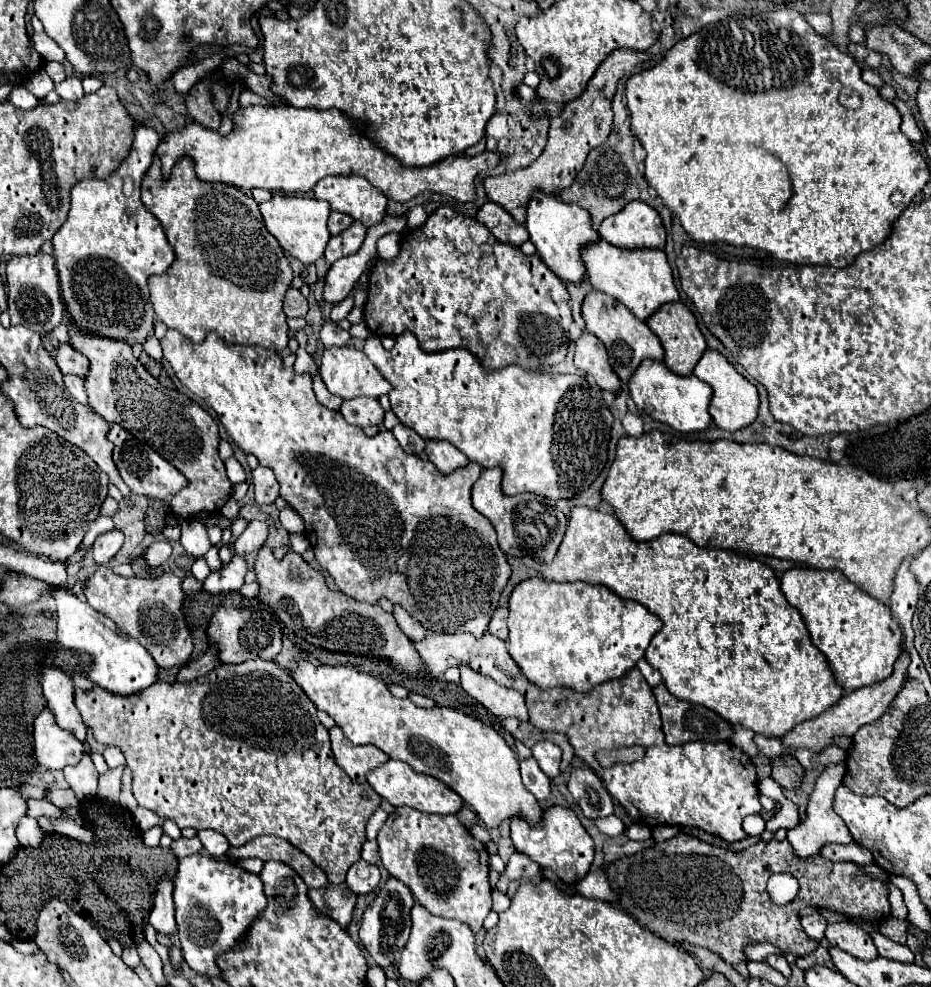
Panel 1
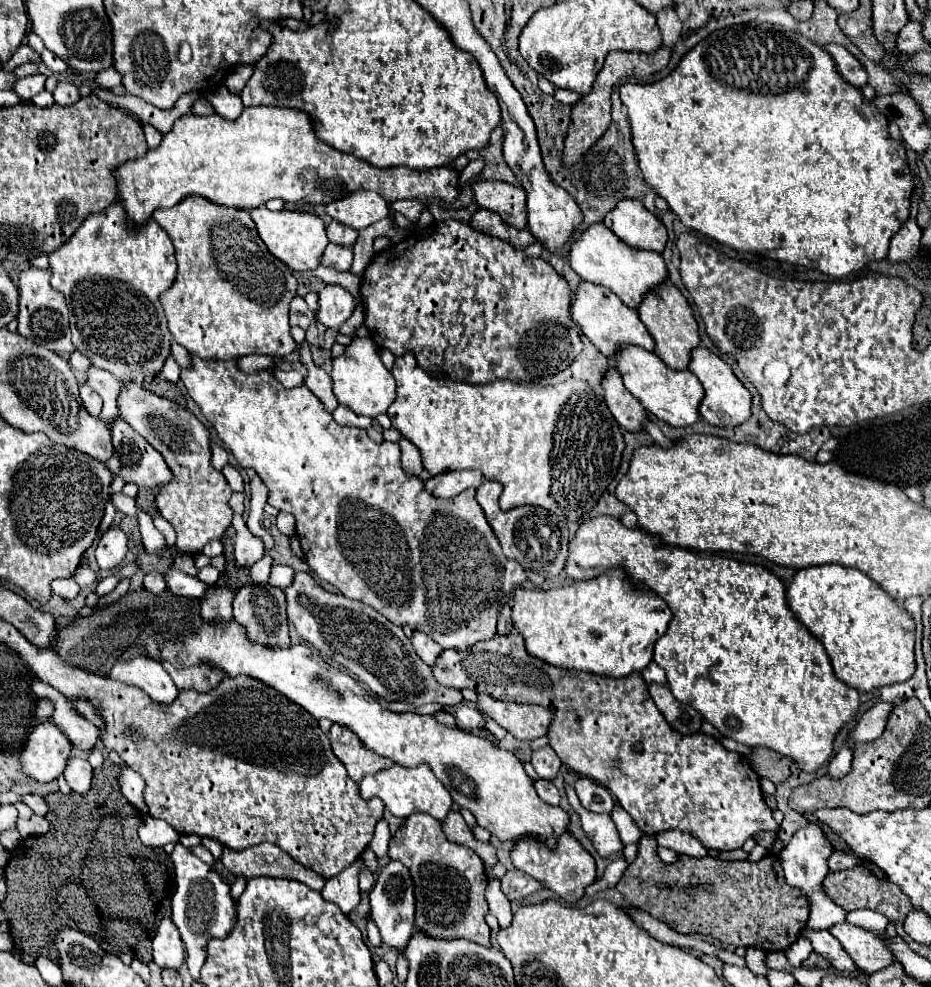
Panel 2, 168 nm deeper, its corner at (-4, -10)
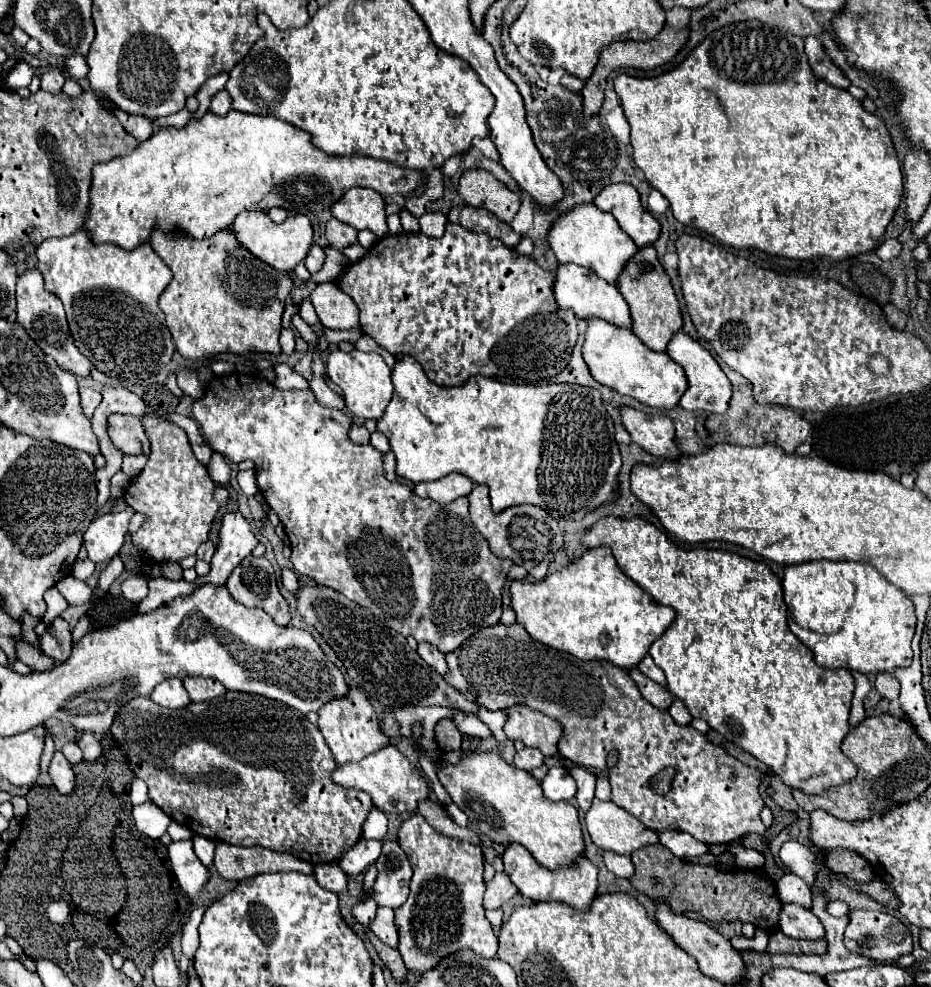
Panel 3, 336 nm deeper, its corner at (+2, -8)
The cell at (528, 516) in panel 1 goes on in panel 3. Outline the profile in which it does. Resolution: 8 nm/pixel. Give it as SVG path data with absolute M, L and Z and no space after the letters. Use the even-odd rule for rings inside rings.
M474 485L474 489L468 495L468 501L470 517L476 529L488 541L490 551L500 559L510 559L512 563L522 565L528 571L528 575L532 575L536 581L542 581L548 573L548 565L554 561L556 551L562 547L562 531L558 527L558 521L536 505L516 505L508 507L502 513L494 513L490 507L486 485Z

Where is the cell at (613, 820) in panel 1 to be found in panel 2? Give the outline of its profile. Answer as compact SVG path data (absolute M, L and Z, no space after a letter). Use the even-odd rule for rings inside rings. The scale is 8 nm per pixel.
M620 805L614 807L614 811L612 811L612 821L616 823L616 829L618 829L618 833L620 833L620 841L622 841L624 845L628 845L628 843L638 843L638 841L640 841L640 837L642 837L640 829L636 827L636 823L632 821L632 817L630 817Z

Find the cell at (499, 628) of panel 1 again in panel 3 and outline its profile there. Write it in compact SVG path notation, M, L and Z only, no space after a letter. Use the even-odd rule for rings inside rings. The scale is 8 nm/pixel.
M504 589L504 593L502 593L502 619L500 619L500 623L504 623L504 625L512 625L514 621L516 621L516 613L514 613L514 609L512 609L512 605L510 605L510 595L508 595L508 591Z

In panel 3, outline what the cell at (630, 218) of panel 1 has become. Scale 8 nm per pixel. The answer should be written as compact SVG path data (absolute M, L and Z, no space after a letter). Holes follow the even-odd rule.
M614 183L604 187L594 205L612 213L622 231L638 245L652 245L660 235L660 223L642 207L640 193L628 183Z

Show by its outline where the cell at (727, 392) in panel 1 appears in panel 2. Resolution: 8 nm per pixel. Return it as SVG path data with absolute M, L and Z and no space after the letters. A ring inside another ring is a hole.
M700 345L696 347L696 351L692 351L692 361L688 365L688 371L692 371L700 379L706 391L700 403L702 419L706 419L710 425L716 425L716 427L738 427L750 419L752 393L742 385L742 381L734 375L734 371L728 367L726 361L722 361L718 355L714 355L712 351Z

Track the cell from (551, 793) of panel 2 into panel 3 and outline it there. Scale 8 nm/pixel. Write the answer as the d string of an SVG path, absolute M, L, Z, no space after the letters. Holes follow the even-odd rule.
M556 765L548 769L548 775L542 781L542 789L544 789L544 795L552 801L562 801L562 799L570 801L576 795L576 781L572 779L566 767Z

